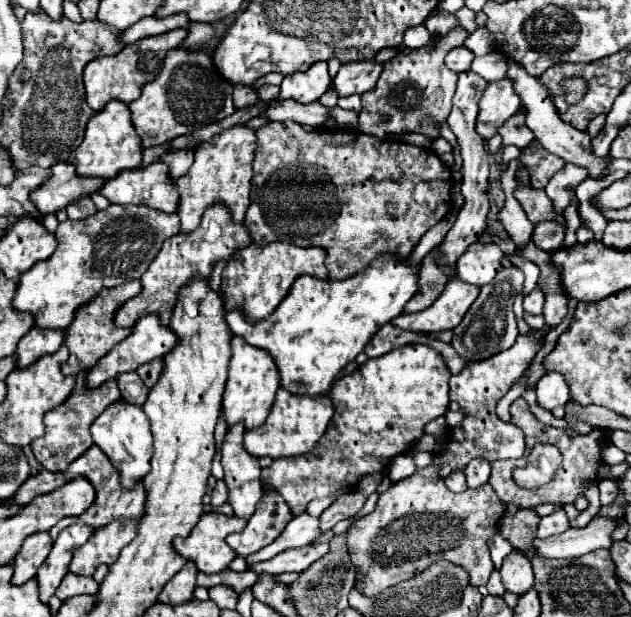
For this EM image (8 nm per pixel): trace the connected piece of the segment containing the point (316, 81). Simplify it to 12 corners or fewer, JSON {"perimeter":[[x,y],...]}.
{"perimeter":[[327,62],[285,76],[279,98],[309,104],[327,92]]}

